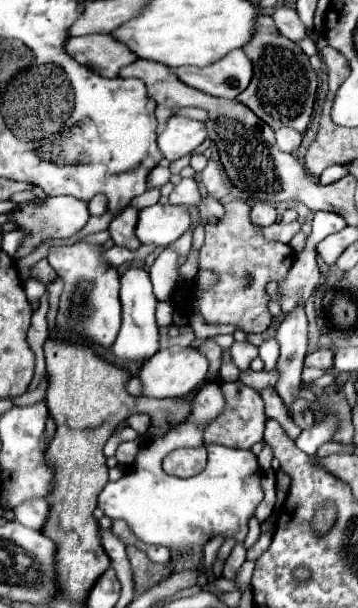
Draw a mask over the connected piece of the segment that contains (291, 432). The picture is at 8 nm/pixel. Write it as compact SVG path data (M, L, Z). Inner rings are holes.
M265 388L265 390L261 390L261 398L263 398L263 402L265 402L265 414L267 414L269 418L279 420L281 426L283 426L283 430L287 432L287 436L289 436L291 440L295 440L299 426L297 426L297 424L291 420L291 416L287 414L285 404L281 402L279 394L275 392L275 388Z

